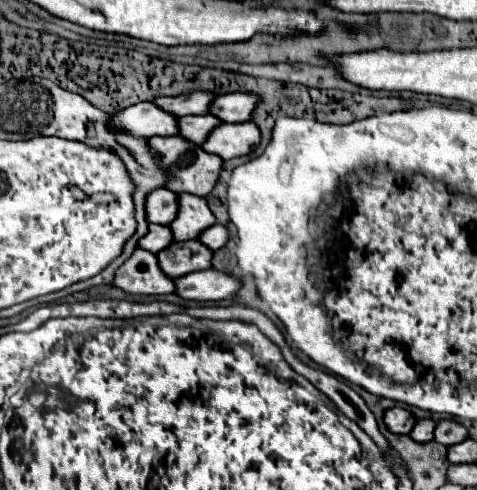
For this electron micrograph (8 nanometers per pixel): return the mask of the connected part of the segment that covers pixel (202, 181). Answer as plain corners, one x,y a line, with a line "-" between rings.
180,135
174,137
152,137
148,141
148,147
154,155
160,155
160,165
164,165
164,169
168,169
168,173
172,173
172,181
168,181
168,185
164,185
166,189
174,191
174,193
192,193
198,197
206,197
212,187
216,185
216,179
220,175
222,169
222,159
218,155
210,155
206,151
202,151
198,145
184,141

